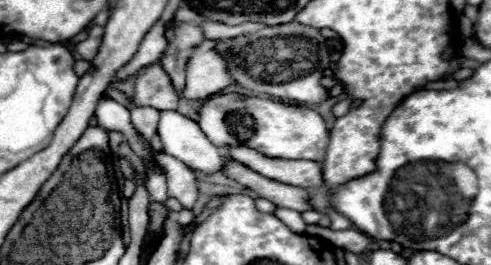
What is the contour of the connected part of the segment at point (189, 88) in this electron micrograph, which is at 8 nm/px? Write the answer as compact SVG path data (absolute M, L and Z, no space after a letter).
M202 41L194 47L186 63L186 85L182 89L182 97L204 101L232 85L232 79L228 79L228 71L224 67L224 59L212 51L212 43L216 41Z

